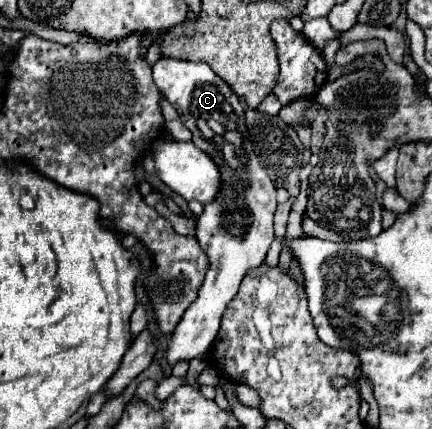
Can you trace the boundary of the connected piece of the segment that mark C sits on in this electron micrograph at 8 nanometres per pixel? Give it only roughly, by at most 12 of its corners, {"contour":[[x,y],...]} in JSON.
{"contour":[[206,63],[152,67],[220,197],[196,237],[210,259],[168,365],[206,353],[272,243],[276,187],[238,95]]}

